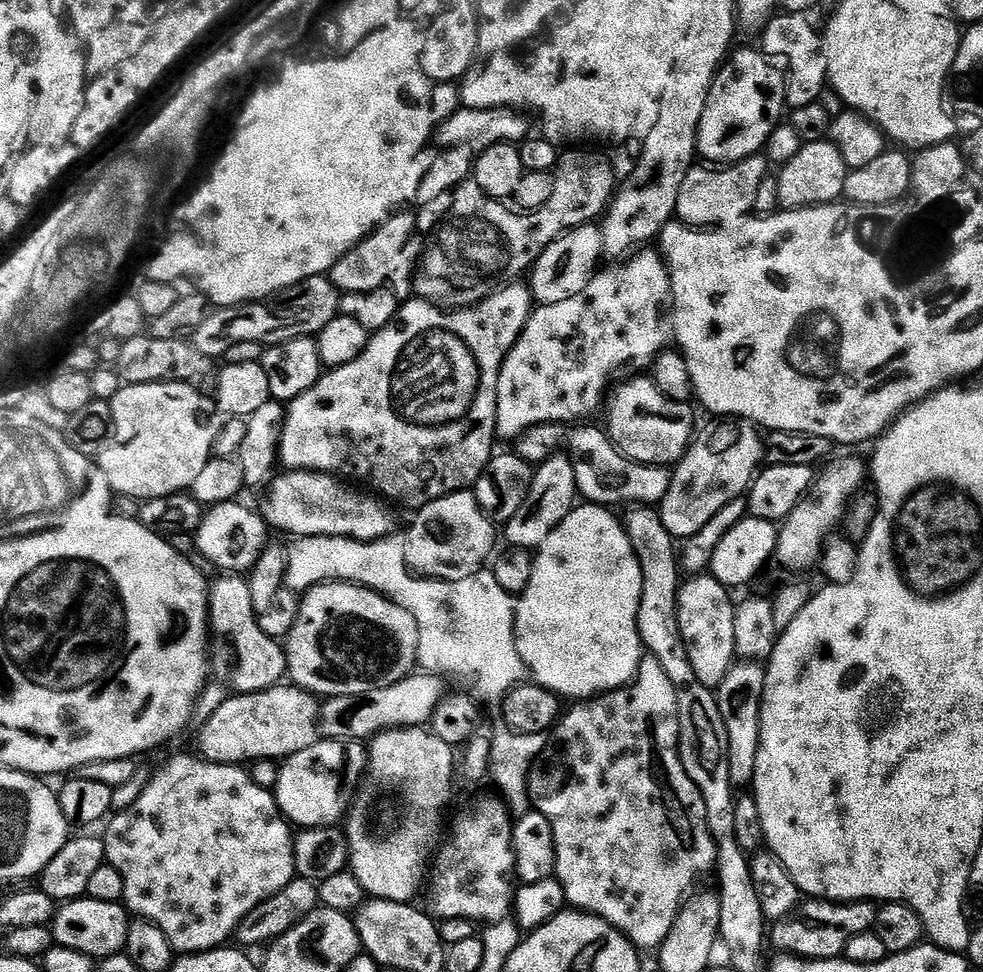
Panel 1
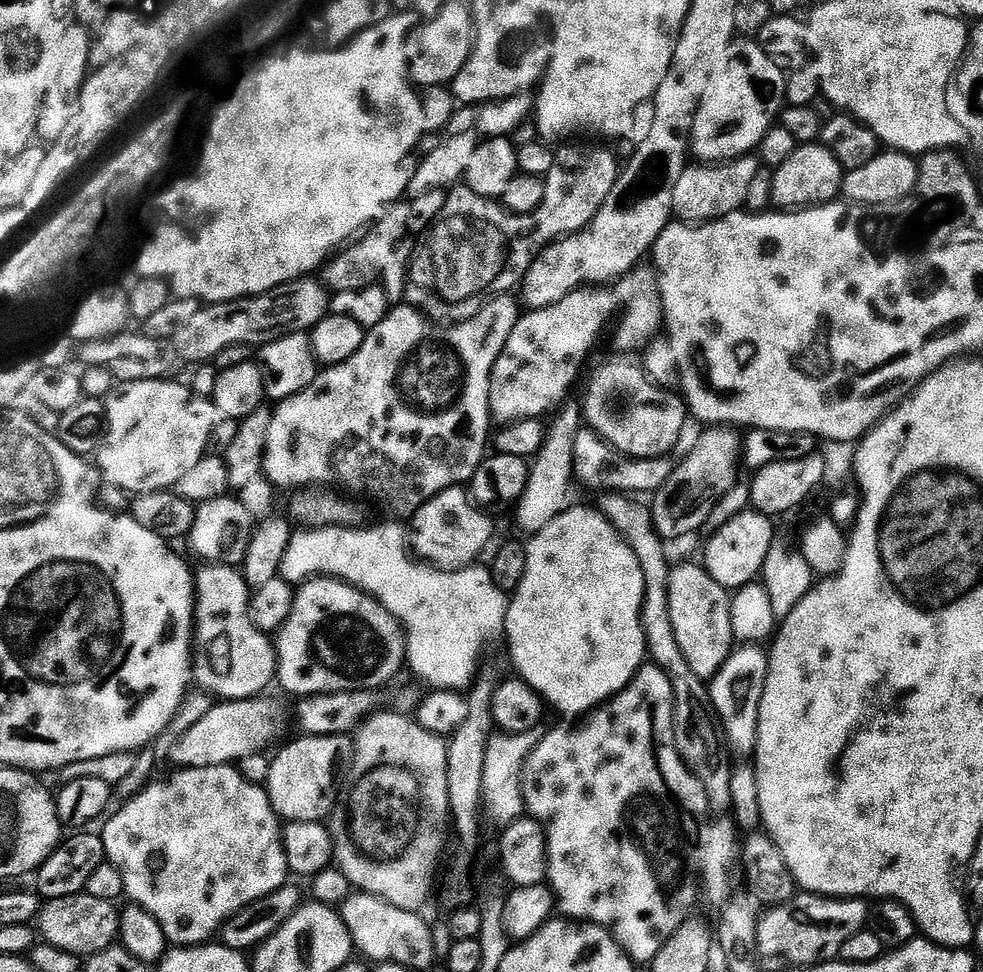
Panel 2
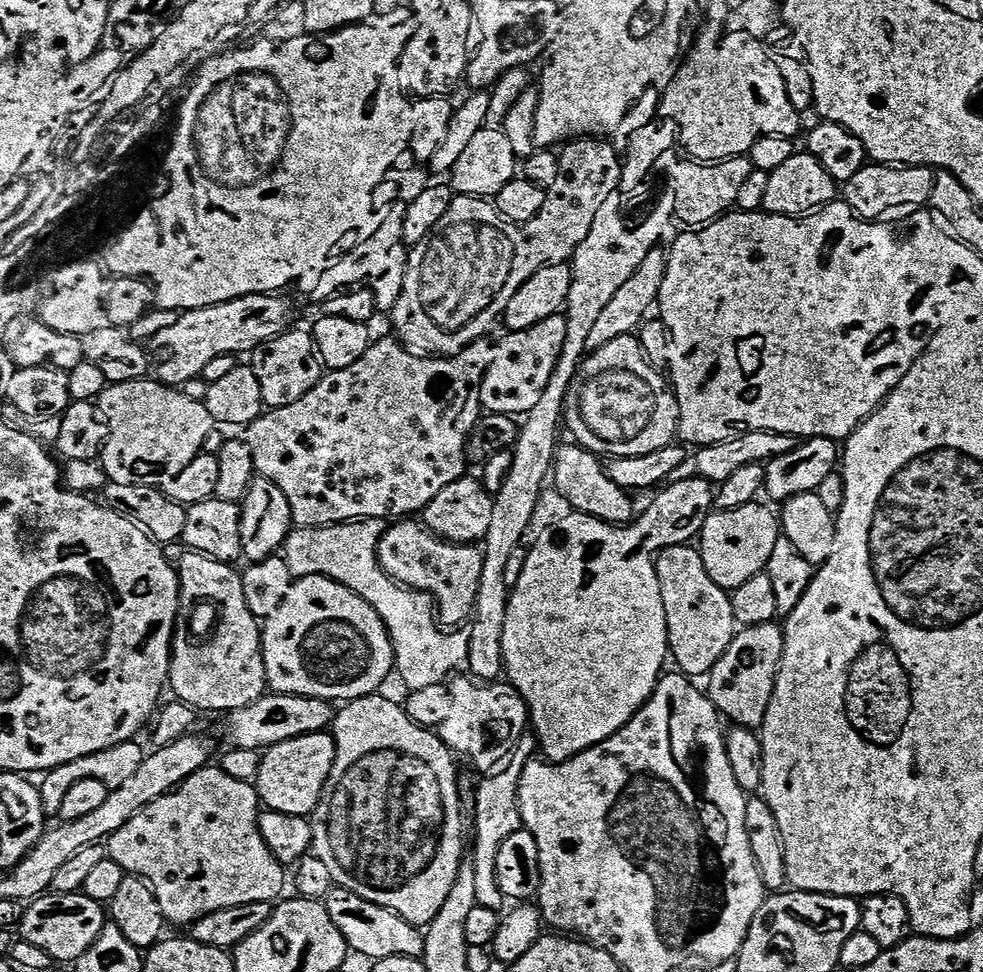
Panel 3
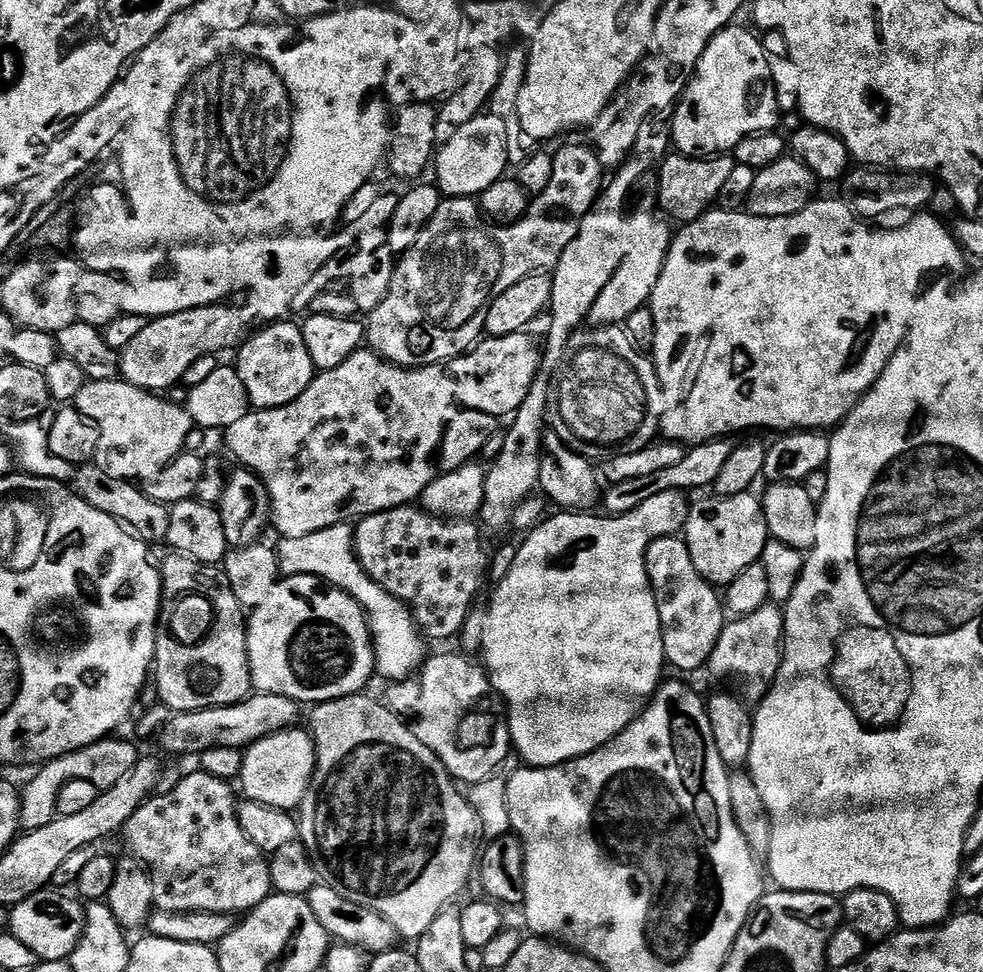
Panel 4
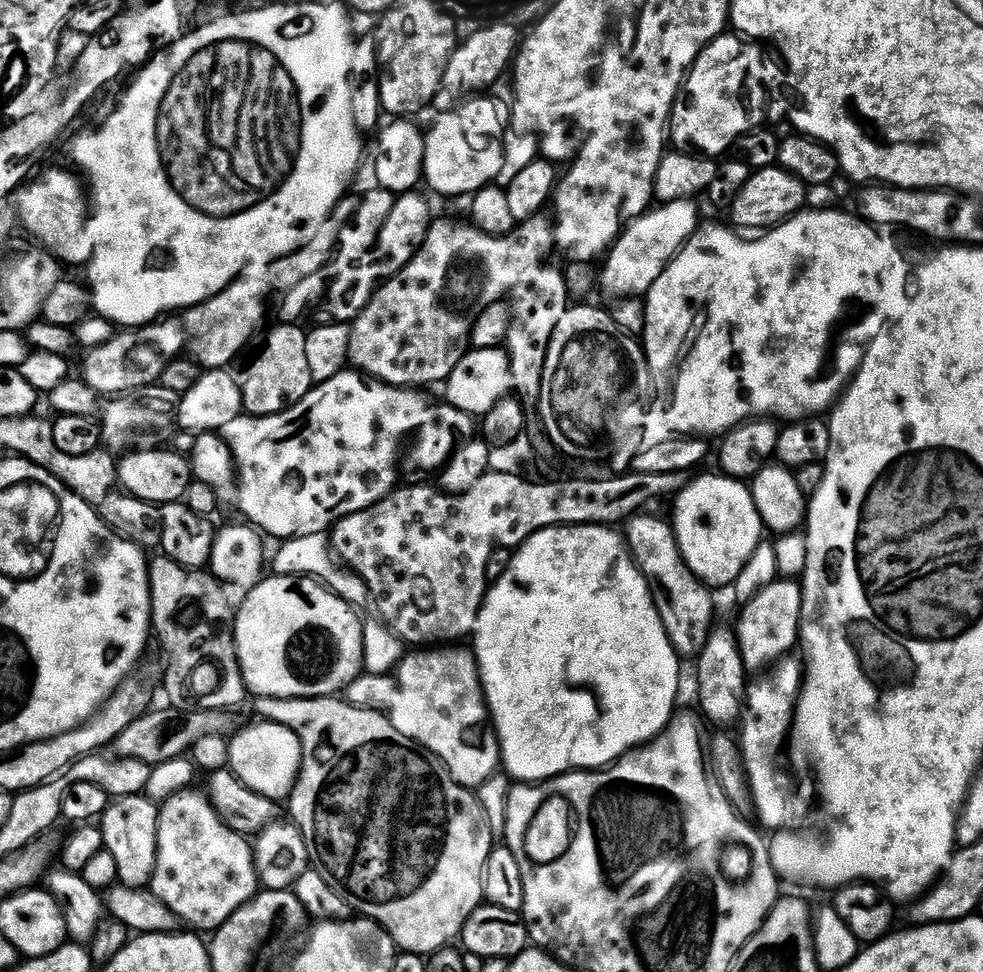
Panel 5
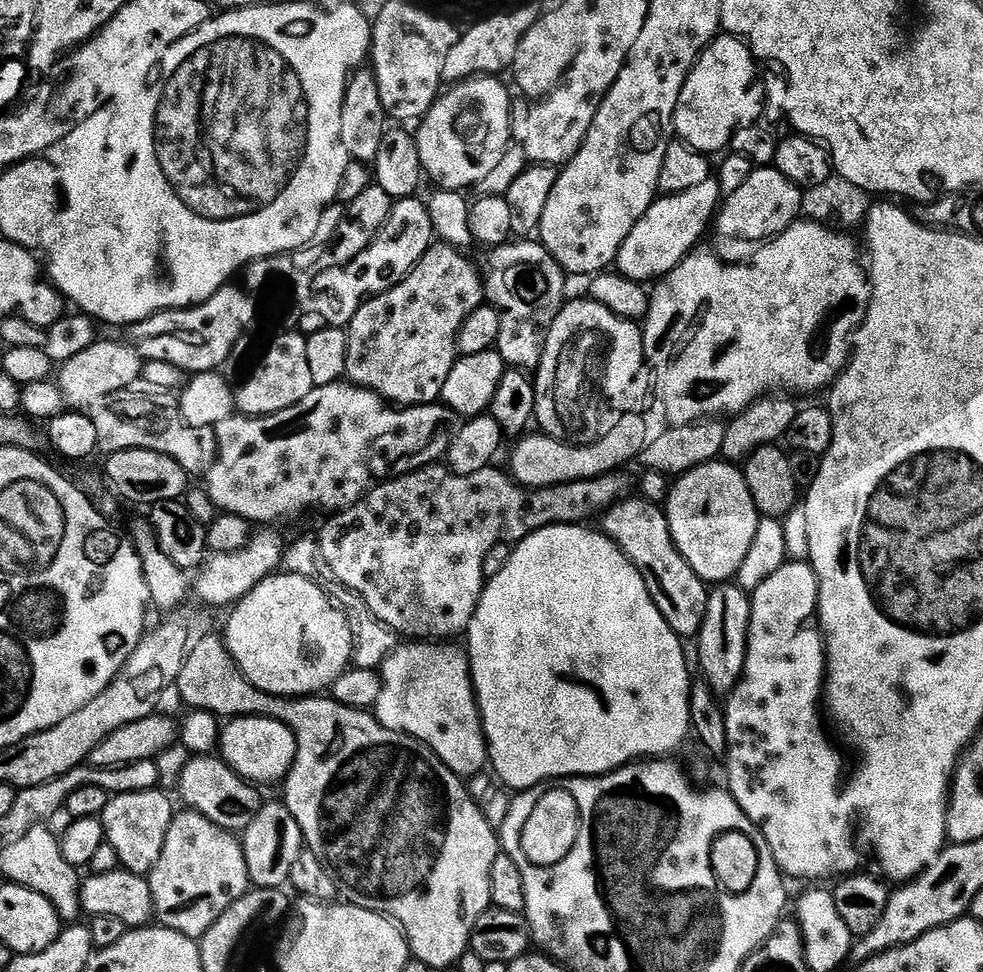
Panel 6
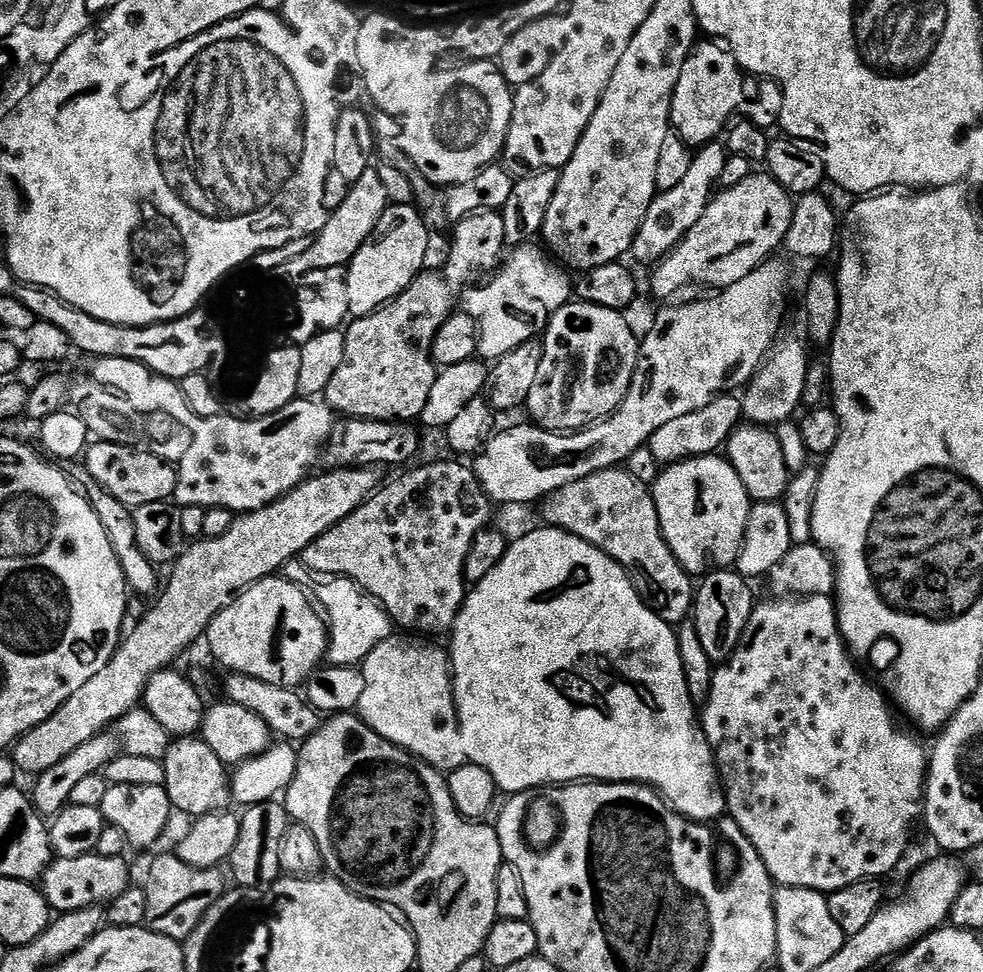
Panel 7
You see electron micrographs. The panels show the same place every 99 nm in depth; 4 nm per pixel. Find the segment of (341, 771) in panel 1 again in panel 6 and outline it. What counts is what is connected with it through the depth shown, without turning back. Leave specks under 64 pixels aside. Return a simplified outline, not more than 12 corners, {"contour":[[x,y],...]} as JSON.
{"contour":[[271,716],[223,725],[224,763],[257,785],[287,777],[296,736]]}

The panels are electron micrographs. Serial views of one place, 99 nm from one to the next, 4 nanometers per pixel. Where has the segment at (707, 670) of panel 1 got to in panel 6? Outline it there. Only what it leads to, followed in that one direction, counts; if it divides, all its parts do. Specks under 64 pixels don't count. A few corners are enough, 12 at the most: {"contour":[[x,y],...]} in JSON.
{"contour":[[629,498],[604,535],[642,574],[674,634],[699,637],[710,588],[665,509]]}

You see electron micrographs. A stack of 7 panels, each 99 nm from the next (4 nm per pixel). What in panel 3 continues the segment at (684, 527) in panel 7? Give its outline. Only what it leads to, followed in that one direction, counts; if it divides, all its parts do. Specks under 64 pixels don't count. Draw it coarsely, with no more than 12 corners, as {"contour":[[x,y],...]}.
{"contour":[[760,502],[711,511],[698,551],[725,590],[767,569],[781,534]]}

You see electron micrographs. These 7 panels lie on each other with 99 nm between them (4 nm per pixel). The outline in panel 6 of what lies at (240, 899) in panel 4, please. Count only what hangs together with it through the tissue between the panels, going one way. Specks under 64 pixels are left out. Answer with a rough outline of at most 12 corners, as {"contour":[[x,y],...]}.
{"contour":[[177,811],[148,876],[159,927],[199,941],[250,891],[244,845]]}

